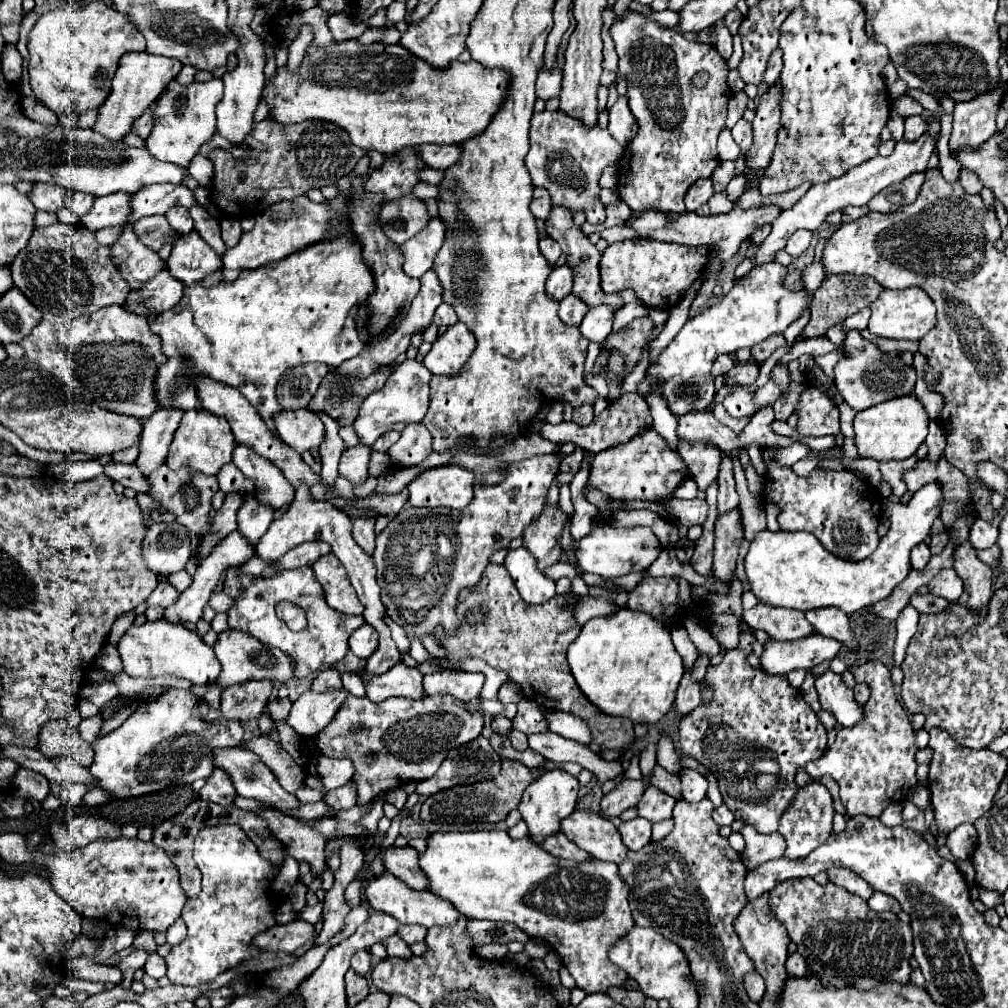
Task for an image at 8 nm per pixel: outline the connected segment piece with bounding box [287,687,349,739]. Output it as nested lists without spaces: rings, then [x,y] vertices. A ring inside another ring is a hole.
[[[343,687],[339,691],[329,691],[323,695],[307,691],[293,703],[287,723],[299,737],[309,739],[331,723],[333,715],[337,713],[347,695],[349,693]]]

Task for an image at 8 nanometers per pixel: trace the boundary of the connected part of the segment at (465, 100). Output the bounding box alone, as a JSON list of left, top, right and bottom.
[263,41,509,157]

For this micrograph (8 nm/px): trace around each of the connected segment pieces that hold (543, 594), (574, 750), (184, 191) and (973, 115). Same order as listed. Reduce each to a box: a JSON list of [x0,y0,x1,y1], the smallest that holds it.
[[505,549,555,605],[529,731,623,783],[127,183,197,225],[949,87,1005,157]]

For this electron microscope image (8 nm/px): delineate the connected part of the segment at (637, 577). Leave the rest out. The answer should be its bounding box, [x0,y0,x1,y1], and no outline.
[612,572,643,592]

